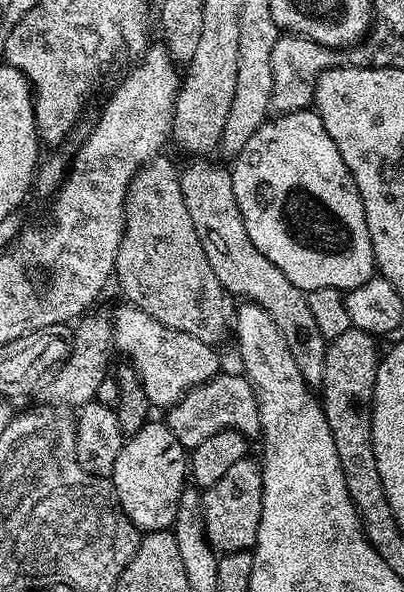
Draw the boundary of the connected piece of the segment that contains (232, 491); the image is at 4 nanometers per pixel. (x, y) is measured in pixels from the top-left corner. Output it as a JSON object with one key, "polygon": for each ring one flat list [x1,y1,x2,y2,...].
{"polygon":[[253,456,239,460,213,486,204,491,201,512,205,515,205,532,218,552,249,550,257,545,259,520,263,512,263,476,261,463]]}

